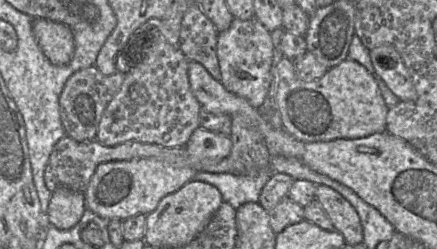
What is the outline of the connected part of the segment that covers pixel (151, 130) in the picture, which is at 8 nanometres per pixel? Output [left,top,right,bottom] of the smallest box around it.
[96,31,201,148]

